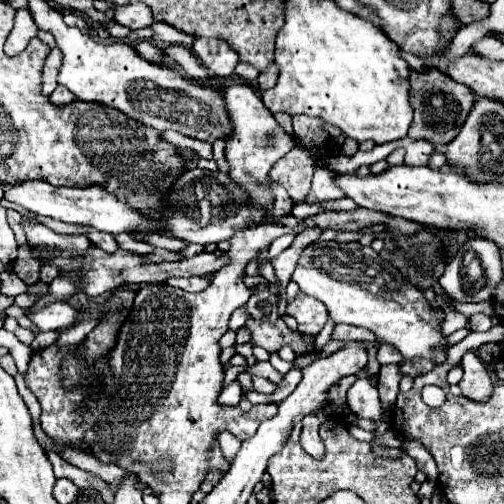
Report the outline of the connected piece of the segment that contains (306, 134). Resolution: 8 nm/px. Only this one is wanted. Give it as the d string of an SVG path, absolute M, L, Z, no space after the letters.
M293 115L293 135L297 139L297 145L285 155L281 157L273 169L271 169L271 179L275 183L279 183L281 187L287 189L289 197L293 199L293 203L303 203L305 197L311 191L311 179L315 175L315 169L319 167L319 163L323 161L325 155L333 153L333 141L329 137L329 133L323 129L323 119L321 117L309 117L309 115Z

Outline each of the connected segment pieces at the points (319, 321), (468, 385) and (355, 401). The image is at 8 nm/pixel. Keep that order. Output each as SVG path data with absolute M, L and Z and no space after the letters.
M299 293L295 301L287 305L287 315L297 319L299 333L303 335L317 335L329 319L325 305L305 293Z
M467 351L463 355L461 367L463 367L463 379L459 383L461 395L473 401L483 401L485 397L489 397L493 381L489 377L487 367L483 365L483 361L477 357L475 351Z
M357 379L347 391L347 405L357 417L365 417L371 421L383 419L383 409L379 403L379 395L373 383L367 379Z

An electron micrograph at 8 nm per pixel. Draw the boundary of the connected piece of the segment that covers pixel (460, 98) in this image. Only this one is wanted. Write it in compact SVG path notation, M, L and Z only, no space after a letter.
M411 69L409 85L411 85L409 103L415 111L409 137L425 137L433 143L447 145L453 137L457 137L469 109L473 107L473 91L461 83L455 83L451 77L447 77L439 69L425 69L425 71Z

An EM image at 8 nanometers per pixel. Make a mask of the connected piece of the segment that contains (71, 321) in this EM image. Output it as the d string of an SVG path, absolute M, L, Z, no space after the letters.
M51 303L49 307L33 313L29 319L41 331L65 331L77 323L77 311L69 303Z

